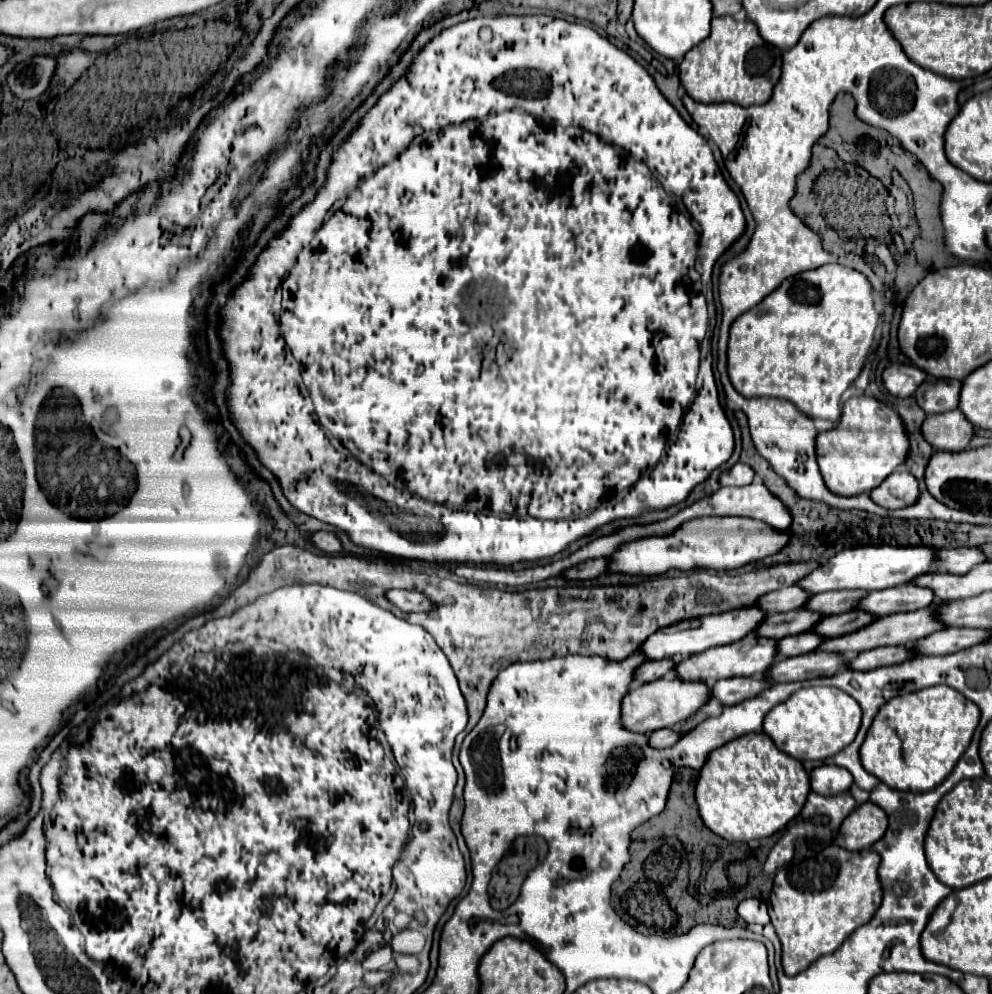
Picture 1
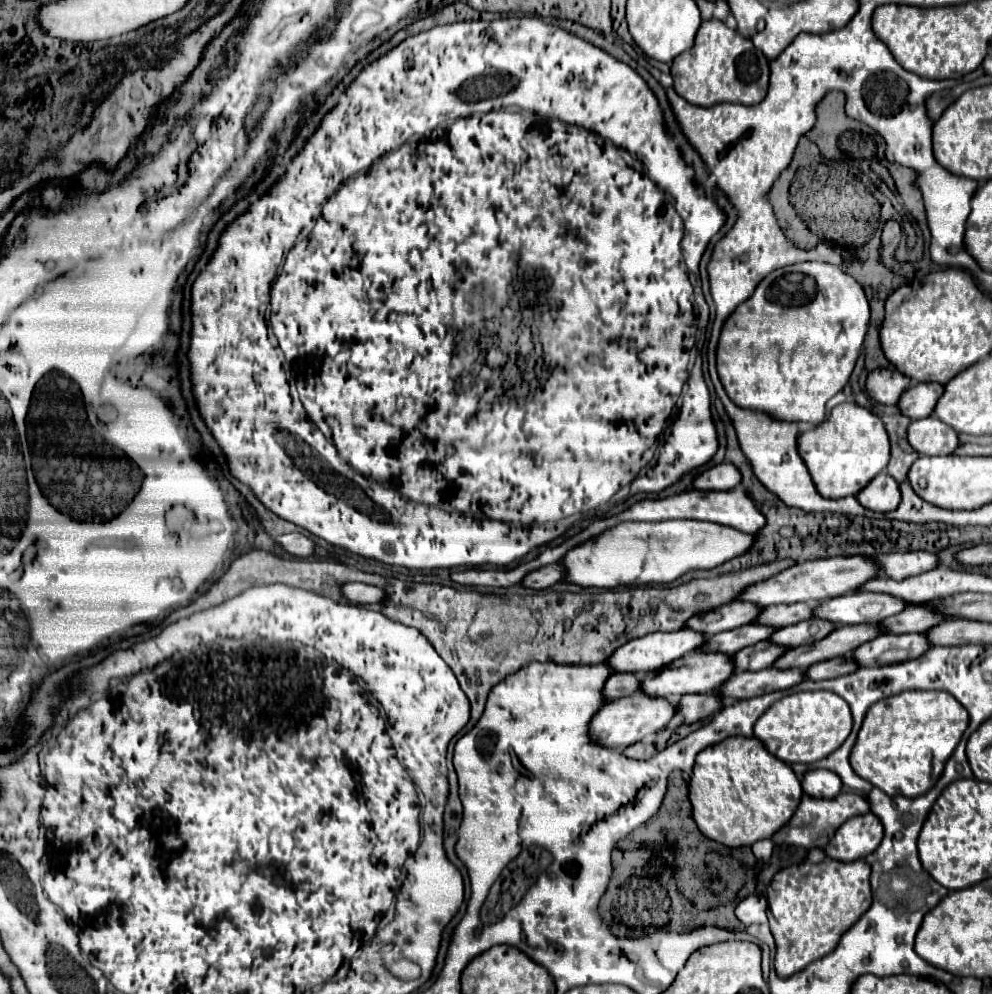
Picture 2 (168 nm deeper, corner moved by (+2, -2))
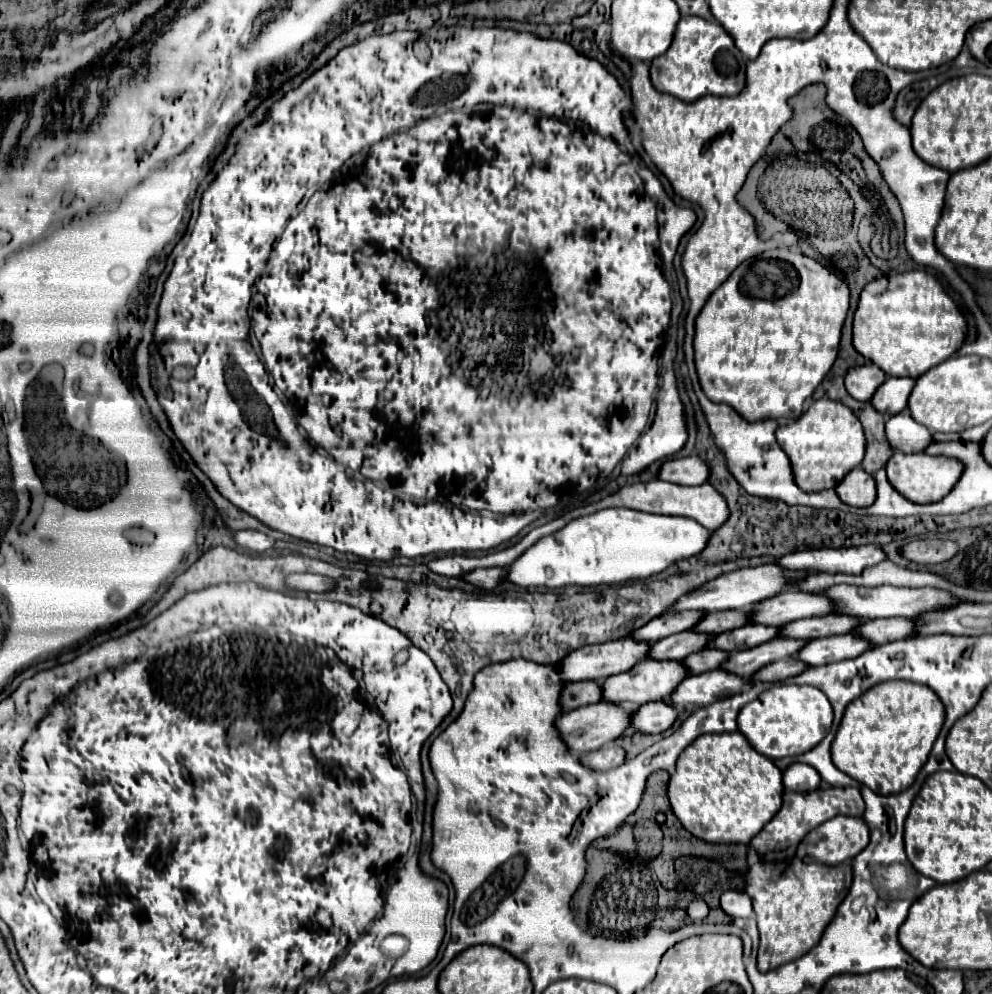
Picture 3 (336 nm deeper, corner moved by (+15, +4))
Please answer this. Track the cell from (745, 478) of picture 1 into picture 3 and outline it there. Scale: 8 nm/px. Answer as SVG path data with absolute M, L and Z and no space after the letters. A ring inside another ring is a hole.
M697 455L665 461L659 471L659 477L669 483L683 486L698 486L709 479L709 465L701 463ZM673 479L673 481L671 481Z

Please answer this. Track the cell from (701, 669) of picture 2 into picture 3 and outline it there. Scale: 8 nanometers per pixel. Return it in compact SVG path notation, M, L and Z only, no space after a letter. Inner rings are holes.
M643 659L641 663L637 663L637 667L621 673L621 675L611 675L609 679L603 681L603 697L611 703L635 703L635 705L643 705L649 701L661 701L661 699L669 699L669 695L677 689L677 685L689 675L689 671L685 671L685 665L681 661L657 661L657 659Z

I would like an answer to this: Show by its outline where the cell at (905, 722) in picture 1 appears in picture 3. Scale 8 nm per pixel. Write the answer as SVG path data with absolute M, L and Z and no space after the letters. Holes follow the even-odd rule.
M885 681L847 705L831 745L833 763L843 773L881 795L901 793L913 785L925 765L943 721L945 705L933 689L911 681Z

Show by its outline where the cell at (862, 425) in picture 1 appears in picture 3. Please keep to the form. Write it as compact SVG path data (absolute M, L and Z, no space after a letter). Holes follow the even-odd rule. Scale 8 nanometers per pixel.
M829 397L817 399L807 413L803 413L799 419L781 425L775 433L779 447L787 453L795 483L803 491L825 491L831 487L837 487L837 483L857 465L861 465L861 459L865 457L865 433L855 417L855 413Z

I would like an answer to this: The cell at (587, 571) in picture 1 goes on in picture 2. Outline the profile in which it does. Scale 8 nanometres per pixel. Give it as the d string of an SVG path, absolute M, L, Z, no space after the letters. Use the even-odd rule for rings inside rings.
M554 563L554 565L546 565L542 569L536 569L536 571L530 571L524 579L522 579L522 585L528 587L528 589L546 589L550 585L556 585L560 583L562 579L562 565Z

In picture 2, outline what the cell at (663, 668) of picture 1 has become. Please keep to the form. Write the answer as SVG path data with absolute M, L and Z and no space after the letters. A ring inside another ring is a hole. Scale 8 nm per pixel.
M612 673L608 681L604 683L602 695L604 701L620 699L624 695L632 695L638 691L638 677L636 675L624 675L624 673Z

